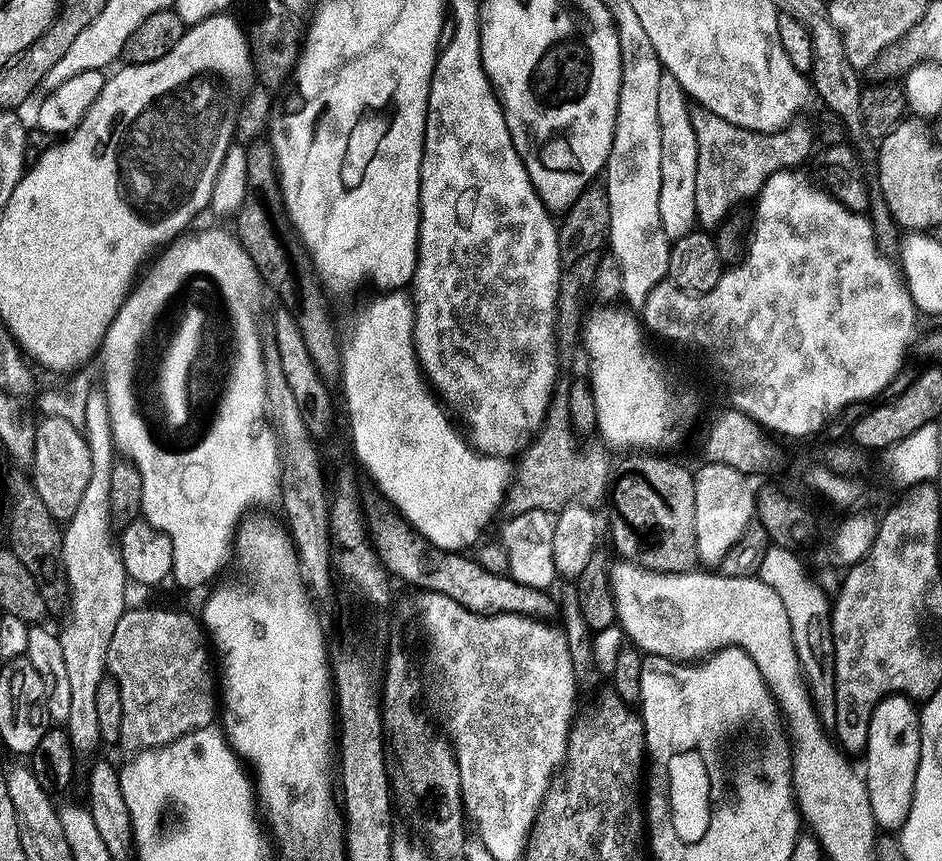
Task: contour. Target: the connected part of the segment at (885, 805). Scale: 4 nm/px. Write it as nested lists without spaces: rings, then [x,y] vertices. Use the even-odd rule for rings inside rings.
[[[886,696],[875,706],[868,722],[864,749],[864,785],[870,794],[870,810],[877,822],[903,822],[910,812],[916,770],[920,761],[920,719],[917,707],[908,697]]]

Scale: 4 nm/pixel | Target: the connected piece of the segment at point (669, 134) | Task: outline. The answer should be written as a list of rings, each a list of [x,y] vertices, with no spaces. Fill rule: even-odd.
[[[667,74],[661,75],[658,82],[658,138],[662,140],[662,186],[658,186],[658,218],[669,241],[674,241],[693,231],[697,223],[694,194],[698,182],[698,138],[694,138],[689,97],[684,95],[680,83]]]

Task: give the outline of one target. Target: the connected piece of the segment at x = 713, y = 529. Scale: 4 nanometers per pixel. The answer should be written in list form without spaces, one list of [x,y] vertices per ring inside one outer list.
[[[704,462],[700,466],[701,468],[697,467],[694,472],[696,481],[694,482],[694,510],[692,511],[696,527],[696,555],[701,565],[716,566],[730,550],[730,546],[734,546],[734,542],[738,542],[742,530],[746,530],[746,526],[753,523],[754,488],[748,485],[751,484],[749,477],[728,465]]]

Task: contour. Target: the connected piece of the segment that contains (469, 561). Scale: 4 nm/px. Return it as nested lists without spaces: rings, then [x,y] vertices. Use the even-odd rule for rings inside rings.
[[[376,512],[367,517],[366,524],[376,555],[395,579],[397,576],[408,584],[417,584],[415,587],[420,590],[446,594],[446,598],[454,598],[454,602],[466,606],[472,612],[495,614],[521,611],[522,585],[517,580],[487,572],[471,555],[460,556],[464,554],[456,550],[420,552],[421,537],[399,515],[391,515]]]

